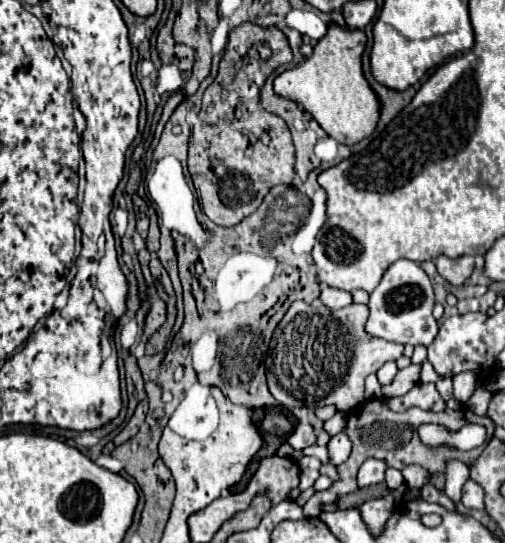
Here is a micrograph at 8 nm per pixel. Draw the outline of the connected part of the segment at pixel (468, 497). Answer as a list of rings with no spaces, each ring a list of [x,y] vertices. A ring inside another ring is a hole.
[[[468,480],[468,482],[464,484],[464,488],[462,488],[462,504],[464,504],[466,508],[484,510],[484,490],[482,490],[476,482]]]

